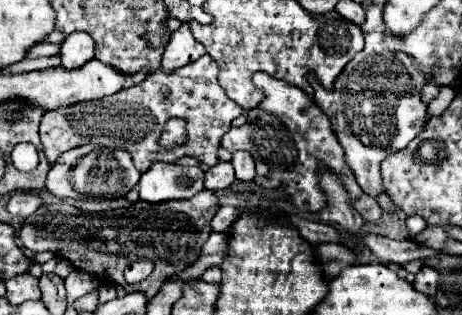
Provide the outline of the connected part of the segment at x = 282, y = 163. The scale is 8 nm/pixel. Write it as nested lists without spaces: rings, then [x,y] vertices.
[[[265,72],[253,74],[253,86],[259,88],[265,98],[259,106],[247,112],[247,122],[241,128],[231,128],[225,136],[221,146],[235,152],[235,150],[247,150],[255,158],[257,176],[255,182],[263,188],[275,188],[285,186],[289,198],[293,204],[303,212],[319,212],[325,206],[325,194],[319,188],[317,180],[317,166],[323,162],[325,166],[333,168],[335,174],[343,180],[343,186],[347,188],[351,202],[355,210],[363,216],[365,222],[379,222],[381,220],[381,206],[375,198],[365,194],[361,186],[355,180],[355,174],[345,162],[345,152],[329,128],[329,118],[321,112],[321,108],[315,106],[309,94],[303,96],[301,88],[293,88],[287,82],[273,80]]]

